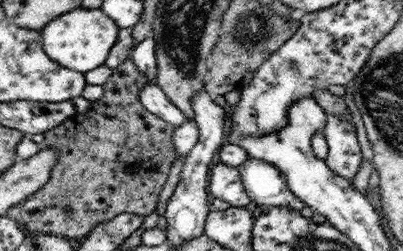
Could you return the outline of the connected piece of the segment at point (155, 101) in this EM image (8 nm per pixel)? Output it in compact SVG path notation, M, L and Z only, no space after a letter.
M156 83L147 84L141 88L139 101L143 108L154 113L167 124L181 127L189 120Z

